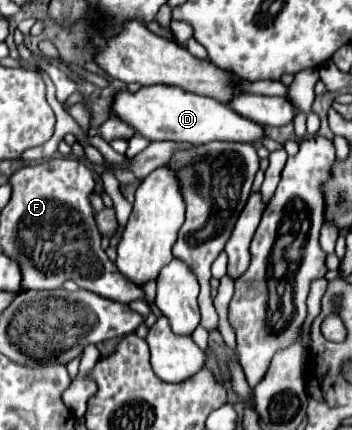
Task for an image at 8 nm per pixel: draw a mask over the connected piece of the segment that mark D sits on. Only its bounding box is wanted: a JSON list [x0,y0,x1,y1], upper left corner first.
[114,85,266,145]

